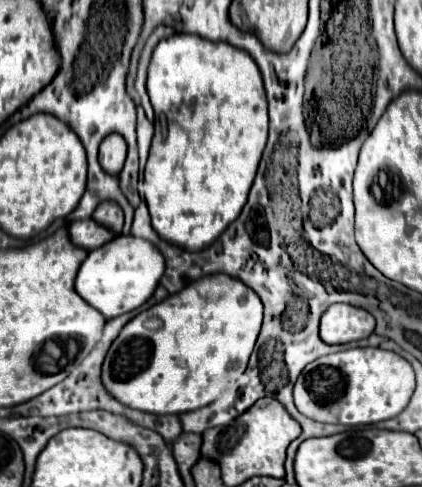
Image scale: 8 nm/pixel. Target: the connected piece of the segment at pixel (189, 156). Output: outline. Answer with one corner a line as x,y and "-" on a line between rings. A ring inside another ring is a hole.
173,34
161,40
151,54
147,92
153,110
167,120
167,136
163,128
157,128
155,144
145,166
143,198
149,206
151,226
169,244
187,252
199,252
213,244
237,220
247,202
267,142
267,100
261,72
245,50
233,48
227,42
209,42
193,34

